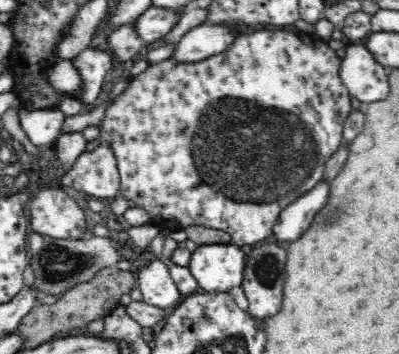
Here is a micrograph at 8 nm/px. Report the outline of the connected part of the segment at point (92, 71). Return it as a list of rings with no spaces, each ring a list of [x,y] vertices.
[[[85,49],[71,59],[79,75],[79,96],[74,95],[86,104],[93,103],[99,96],[105,82],[107,71],[112,68],[113,56],[97,49]]]

